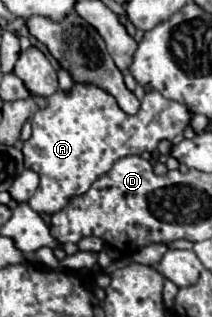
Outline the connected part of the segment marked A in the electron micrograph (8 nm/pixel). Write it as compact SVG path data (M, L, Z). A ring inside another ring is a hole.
M74 82L70 90L58 88L52 96L46 98L46 106L38 108L36 114L32 116L32 136L22 146L26 168L32 168L40 176L40 186L34 192L34 196L28 200L28 206L36 212L46 212L46 214L54 214L62 210L74 196L84 194L98 176L106 174L106 170L110 170L116 160L130 154L154 152L160 140L172 140L174 136L182 134L184 128L190 126L192 116L194 112L190 110L190 106L168 100L156 90L146 90L138 114L130 116L124 110L120 110L114 96L110 96L106 90L94 84Z

